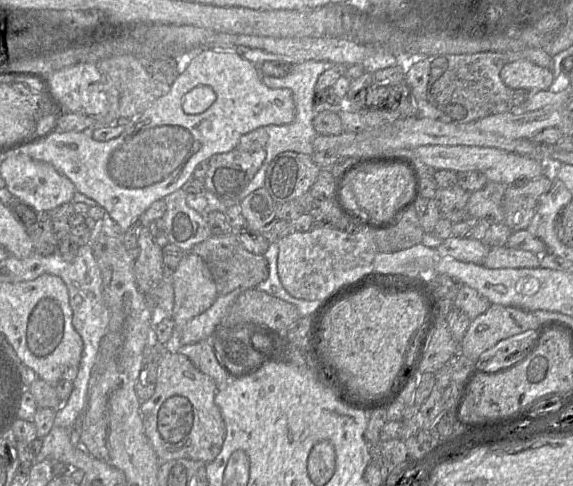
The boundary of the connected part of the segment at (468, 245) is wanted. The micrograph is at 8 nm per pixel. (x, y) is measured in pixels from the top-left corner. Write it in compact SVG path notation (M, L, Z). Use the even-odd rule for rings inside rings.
M451 235L436 248L440 256L451 256L463 262L483 264L490 247L484 240L459 238Z

